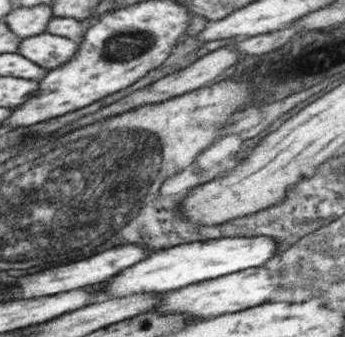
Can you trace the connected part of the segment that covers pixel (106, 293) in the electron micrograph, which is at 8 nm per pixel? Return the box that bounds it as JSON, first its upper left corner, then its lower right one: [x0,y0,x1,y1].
[96,235,278,301]

